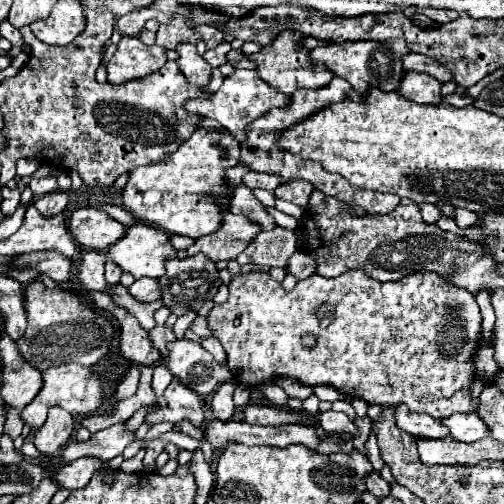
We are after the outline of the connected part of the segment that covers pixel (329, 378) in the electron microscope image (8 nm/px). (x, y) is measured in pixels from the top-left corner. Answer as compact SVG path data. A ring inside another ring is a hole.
M360 270L344 272L336 278L324 278L320 274L312 274L306 280L298 280L298 284L292 292L286 292L280 286L280 282L276 282L268 272L248 272L248 274L232 276L228 290L230 290L228 300L224 304L216 304L210 310L208 326L212 328L214 336L222 342L222 346L226 350L226 364L228 364L232 376L236 378L236 382L240 382L246 388L262 386L262 384L274 384L278 378L294 378L304 386L318 386L318 384L334 386L338 392L346 394L348 398L364 398L368 404L382 404L382 406L406 404L412 412L426 412L432 418L444 418L444 416L450 416L454 412L474 412L476 406L478 406L478 400L470 398L468 386L474 380L472 356L476 354L478 342L480 342L480 324L482 324L480 308L478 308L474 296L470 292L466 292L464 288L456 288L452 282L438 276L436 272L416 272L412 276L404 276L396 282L378 282L378 280L372 280L370 276L366 276ZM304 334L316 336L316 344L312 348L306 348L302 344Z

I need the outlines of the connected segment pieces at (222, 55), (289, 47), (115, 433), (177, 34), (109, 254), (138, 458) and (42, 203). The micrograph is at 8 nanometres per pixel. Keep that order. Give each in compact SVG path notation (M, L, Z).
M222 42L220 46L216 46L214 50L206 50L204 58L206 62L212 66L212 68L218 68L220 64L226 64L226 52L230 50L230 44L228 42Z
M284 30L274 38L272 44L262 46L260 52L248 56L248 60L252 60L256 64L256 74L262 76L278 92L292 94L296 88L320 88L320 86L326 86L334 76L328 68L310 64L308 50L302 46L302 38L304 38L302 32Z
M116 424L92 434L88 442L70 440L62 448L62 454L58 456L58 464L68 464L82 456L92 456L106 462L112 460L114 456L120 456L132 440L136 440L136 436L132 432L124 432L124 424Z
M174 14L168 24L160 24L156 32L156 44L162 48L176 48L178 42L192 42L196 44L200 40L200 34L196 34L192 28L186 26L184 18Z
M134 224L128 232L106 250L106 258L130 272L136 280L142 276L164 276L164 260L174 258L176 248L168 242L168 234L150 224Z
M142 448L140 449L140 451L137 453L136 456L124 460L120 467L120 470L128 474L138 474L142 472L144 469L143 465L144 455L145 455L145 450Z
M50 192L50 194L44 194L44 196L40 196L38 198L38 202L34 200L34 206L38 208L38 212L42 214L42 216L56 216L56 214L60 214L60 212L64 212L66 210L66 206L68 206L68 194L64 194L64 192Z

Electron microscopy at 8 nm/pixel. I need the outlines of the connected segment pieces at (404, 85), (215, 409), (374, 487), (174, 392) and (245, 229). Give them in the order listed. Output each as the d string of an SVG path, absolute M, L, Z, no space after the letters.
M406 72L396 92L400 92L400 96L406 96L406 100L412 100L416 104L438 104L442 98L440 82L428 74L418 72Z
M226 380L224 384L220 384L220 386L216 388L216 392L212 394L210 408L212 408L212 414L214 414L216 420L228 420L228 418L234 414L232 394L234 394L234 384L232 384L232 380Z
M376 470L364 478L364 484L366 484L368 492L372 492L376 498L382 498L382 496L386 496L386 494L390 492L388 482L382 480L382 476L380 476Z
M176 378L168 384L164 398L168 402L166 408L152 408L144 422L154 426L160 422L172 422L174 426L182 424L184 420L192 422L196 428L204 426L204 410L202 410L202 400L196 392L180 384Z
M232 212L222 214L220 228L214 234L198 238L186 254L204 254L210 260L232 260L236 258L248 242L260 232L260 226L250 222L246 216L236 216Z

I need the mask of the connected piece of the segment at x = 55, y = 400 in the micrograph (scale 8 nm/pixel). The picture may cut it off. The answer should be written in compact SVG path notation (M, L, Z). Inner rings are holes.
M60 364L60 366L52 366L42 370L42 388L36 394L36 398L22 410L22 420L26 426L38 430L44 422L46 422L46 414L50 406L62 406L64 410L68 410L72 416L88 416L92 414L102 400L102 392L100 392L100 376L98 372L94 372L92 368L84 368L80 364Z

